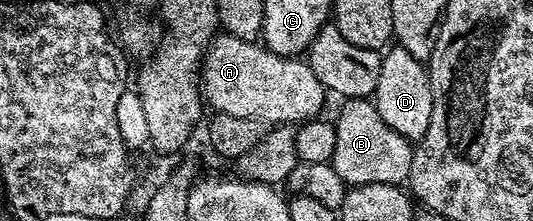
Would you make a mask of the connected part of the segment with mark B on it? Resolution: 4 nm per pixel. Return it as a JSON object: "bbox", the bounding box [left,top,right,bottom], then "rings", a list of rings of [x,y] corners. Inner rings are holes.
{"bbox":[330,98,412,185],"rings":[[[370,98],[348,99],[342,104],[339,116],[333,119],[335,124],[335,144],[330,157],[331,168],[343,179],[344,184],[393,183],[403,185],[408,182],[411,173],[412,140],[401,137],[377,113]]]}

